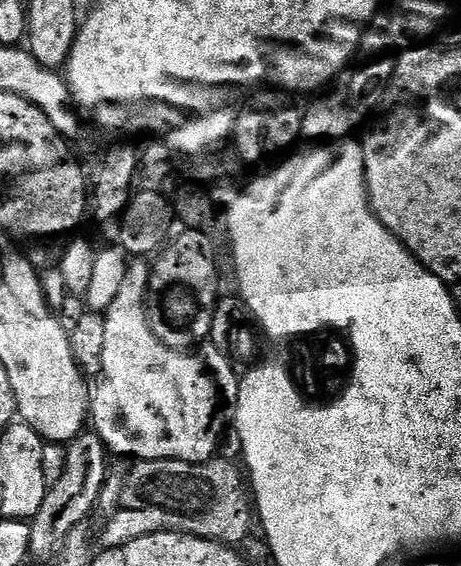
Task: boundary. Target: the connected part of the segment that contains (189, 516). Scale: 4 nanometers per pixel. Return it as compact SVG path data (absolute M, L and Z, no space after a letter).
M122 459L117 464L115 469L113 466L107 472L100 498L103 521L103 525L100 525L100 541L105 548L115 549L132 539L140 539L153 533L190 533L194 537L221 541L231 547L237 546L237 541L242 541L249 535L252 501L248 496L243 474L242 477L238 474L237 464L221 459L201 461L195 465L187 461Z

